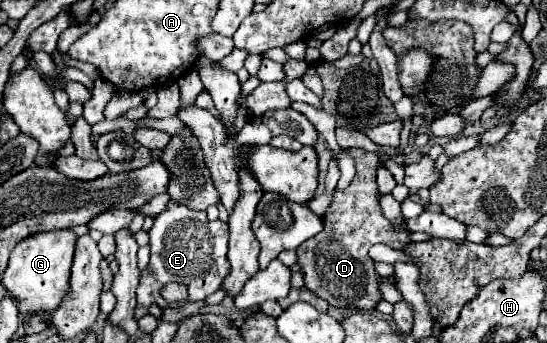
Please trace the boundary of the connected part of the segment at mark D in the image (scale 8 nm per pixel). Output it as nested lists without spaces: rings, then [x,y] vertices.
[[[354,147],[342,151],[354,157],[356,175],[344,191],[334,191],[332,203],[322,215],[324,229],[296,249],[298,265],[304,275],[304,287],[326,299],[330,305],[350,309],[374,309],[376,303],[382,299],[382,293],[378,291],[380,275],[374,269],[374,261],[370,259],[368,251],[376,243],[386,243],[390,247],[404,249],[404,245],[410,243],[408,229],[404,225],[398,229],[392,227],[380,211],[380,195],[376,189],[376,153],[368,153],[364,149]]]

